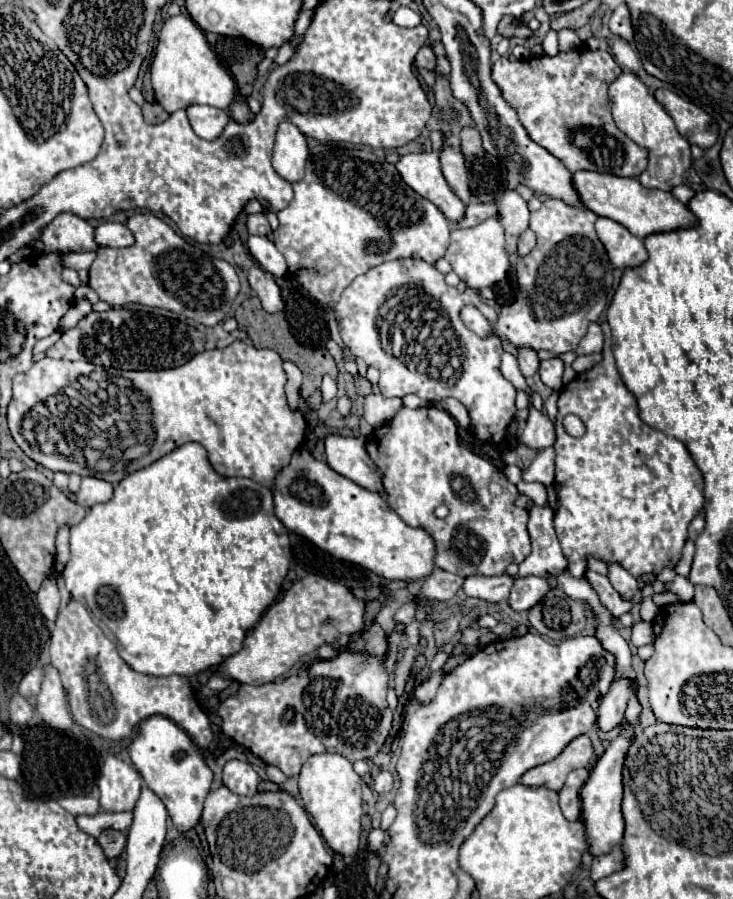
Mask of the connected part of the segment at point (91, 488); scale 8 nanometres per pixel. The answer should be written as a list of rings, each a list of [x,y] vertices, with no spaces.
[[[84,477],[82,485],[80,485],[80,491],[76,493],[76,501],[80,505],[84,505],[86,509],[90,505],[104,503],[110,497],[112,497],[112,485],[104,479],[98,479],[98,477]]]

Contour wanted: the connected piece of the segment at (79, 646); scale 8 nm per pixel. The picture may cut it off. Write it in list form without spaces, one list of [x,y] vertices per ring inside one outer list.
[[[70,599],[56,619],[50,635],[50,661],[60,671],[74,721],[100,737],[114,741],[126,739],[142,719],[164,715],[188,731],[198,747],[208,747],[212,741],[210,721],[192,695],[190,679],[186,675],[152,677],[130,669],[120,659],[116,645],[76,599]]]

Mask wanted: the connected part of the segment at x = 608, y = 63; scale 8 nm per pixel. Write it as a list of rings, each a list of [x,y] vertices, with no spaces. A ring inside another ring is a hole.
[[[578,47],[578,51],[566,51],[558,53],[556,57],[540,55],[530,59],[518,59],[508,61],[508,57],[500,57],[492,67],[492,77],[496,85],[502,89],[504,99],[518,111],[520,123],[526,127],[532,141],[548,149],[554,157],[558,157],[566,169],[580,171],[598,171],[598,173],[610,173],[618,177],[638,177],[648,167],[648,149],[640,149],[628,135],[624,135],[610,113],[608,105],[608,85],[622,73],[622,69],[616,65],[612,55],[608,51],[590,51],[588,47]]]

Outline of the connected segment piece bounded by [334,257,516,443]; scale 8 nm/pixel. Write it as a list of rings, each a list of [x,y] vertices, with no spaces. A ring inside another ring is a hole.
[[[408,257],[400,261],[382,263],[370,269],[368,273],[356,277],[342,293],[334,311],[340,323],[340,335],[344,345],[352,351],[354,357],[362,357],[366,365],[376,367],[380,371],[380,393],[384,397],[404,397],[408,393],[416,393],[430,403],[438,403],[444,397],[454,397],[470,413],[468,432],[475,436],[476,441],[502,443],[506,439],[508,425],[516,415],[516,405],[514,405],[516,389],[500,373],[500,357],[502,357],[500,339],[494,333],[490,333],[488,337],[480,337],[472,333],[460,319],[460,311],[466,305],[474,305],[484,313],[488,323],[492,325],[496,323],[499,306],[495,300],[482,299],[480,293],[474,289],[460,293],[456,287],[446,283],[444,273],[440,273],[434,267],[434,263],[420,261],[418,257]],[[424,327],[430,327],[430,335],[434,335],[434,351],[430,349],[428,343],[420,339],[420,335],[424,333]],[[448,363],[452,363],[452,371],[444,373]]]

